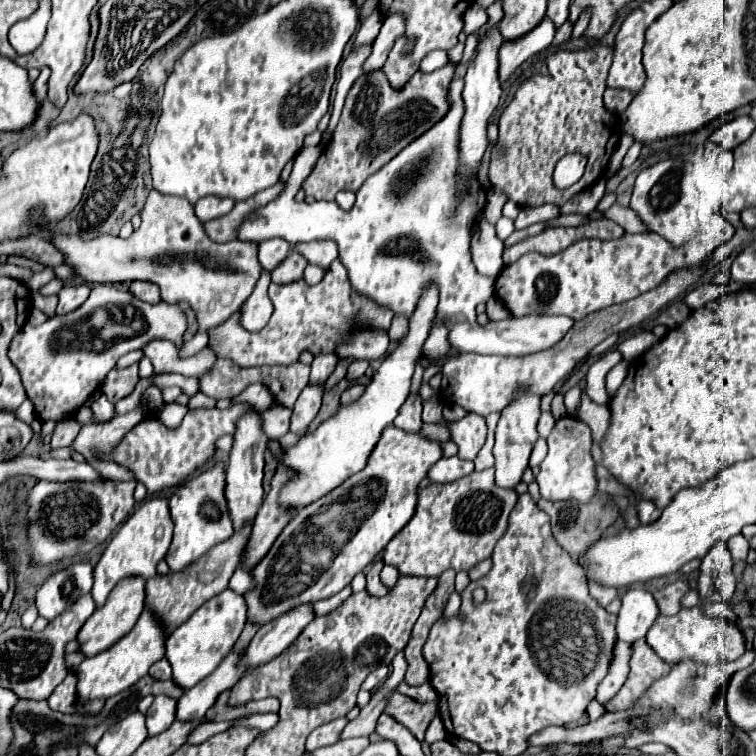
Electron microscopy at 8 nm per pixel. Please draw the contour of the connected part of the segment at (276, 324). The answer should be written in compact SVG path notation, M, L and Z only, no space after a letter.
M339 259L327 269L321 283L307 285L303 279L295 283L269 285L269 297L274 311L268 325L260 332L249 333L241 325L241 309L235 311L227 321L209 329L209 347L221 359L231 359L239 367L261 367L261 365L291 365L299 361L303 351L313 355L335 353L337 345L351 337L357 329L381 329L389 331L393 313L373 305L367 297L355 293L349 285L349 277Z

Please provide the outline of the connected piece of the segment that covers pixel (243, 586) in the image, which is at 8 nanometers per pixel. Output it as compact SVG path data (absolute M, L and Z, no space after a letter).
M238 567L233 573L231 581L229 581L229 589L233 589L235 593L241 593L243 595L245 591L249 591L249 587L253 587L251 575L249 575L248 571Z

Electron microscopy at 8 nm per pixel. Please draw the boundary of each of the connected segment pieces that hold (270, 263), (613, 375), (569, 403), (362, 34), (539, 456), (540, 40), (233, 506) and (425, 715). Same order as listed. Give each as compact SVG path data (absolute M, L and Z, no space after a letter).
M269 239L269 241L261 241L259 243L259 261L265 269L273 271L281 261L285 261L285 257L289 255L291 245L283 239Z
M622 361L609 371L609 375L607 375L607 391L609 391L609 395L613 395L621 387L621 383L627 377L627 371L628 363L626 361Z
M574 386L565 392L564 404L568 414L576 411L580 405L581 389L579 386Z
M379 12L371 14L361 25L356 36L353 48L361 45L372 44L377 37L383 23Z
M537 439L535 447L533 447L533 453L531 453L529 467L531 467L533 471L537 471L539 465L541 465L541 461L543 461L545 457L547 457L547 443L545 443L545 439Z
M545 15L543 21L537 27L533 27L529 33L513 41L505 41L505 45L501 47L501 81L507 81L509 75L525 59L549 47L553 37L555 37L555 23Z
M247 413L239 419L237 423L237 431L234 434L234 442L229 454L229 465L227 465L227 487L225 487L225 495L227 495L227 507L229 507L229 515L233 521L235 531L241 531L245 525L253 525L261 505L263 505L263 465L265 465L265 457L263 451L266 451L267 444L270 439L259 431L259 423L257 423L257 415L255 413Z
M393 693L385 711L391 717L395 717L399 723L409 727L419 741L423 741L425 731L427 731L429 723L433 721L433 717L439 715L437 701L421 703L421 701L415 701L411 697L407 697L407 695L401 695L401 693Z

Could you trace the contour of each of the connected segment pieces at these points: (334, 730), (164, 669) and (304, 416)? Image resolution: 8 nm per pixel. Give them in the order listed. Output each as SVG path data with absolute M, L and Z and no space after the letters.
M341 717L337 721L331 721L327 725L321 725L317 731L313 731L307 739L307 751L315 751L319 747L325 747L325 745L333 745L341 739L341 731L345 729L345 725L349 723L347 717Z
M167 657L159 659L159 661L149 669L149 675L151 675L153 679L161 679L161 681L165 681L165 679L171 679L171 677L173 677L173 669L171 669L169 661L165 661L165 659L167 659Z
M307 385L301 391L301 395L293 407L293 415L291 415L291 425L289 425L291 433L303 435L307 431L309 423L319 413L321 397L323 397L323 385Z

